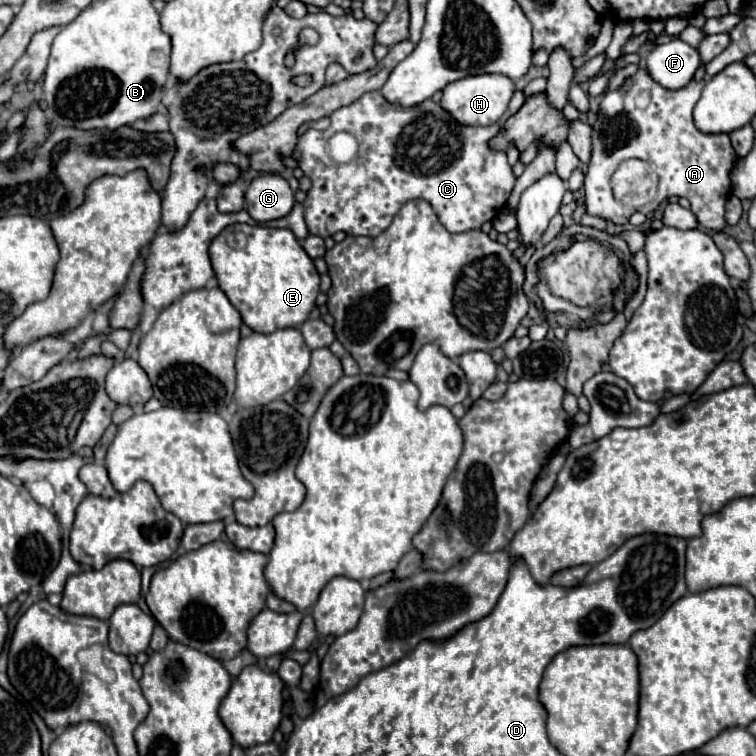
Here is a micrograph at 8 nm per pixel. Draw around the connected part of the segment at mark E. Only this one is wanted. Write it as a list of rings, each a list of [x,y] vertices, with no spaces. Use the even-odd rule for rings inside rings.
[[[229,225],[211,241],[209,257],[221,291],[241,313],[243,323],[255,333],[299,327],[309,317],[319,293],[319,273],[291,229]],[[241,237],[245,237],[245,243],[233,247],[231,239],[237,243]]]

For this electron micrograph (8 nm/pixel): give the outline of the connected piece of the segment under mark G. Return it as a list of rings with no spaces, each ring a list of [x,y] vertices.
[[[271,173],[259,175],[251,181],[251,185],[245,191],[245,201],[249,215],[259,223],[281,219],[295,205],[289,183],[281,175]]]

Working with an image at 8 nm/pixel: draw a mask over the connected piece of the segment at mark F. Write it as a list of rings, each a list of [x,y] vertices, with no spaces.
[[[681,39],[657,45],[647,59],[649,75],[665,89],[685,87],[699,67],[701,59],[697,49],[683,43]]]

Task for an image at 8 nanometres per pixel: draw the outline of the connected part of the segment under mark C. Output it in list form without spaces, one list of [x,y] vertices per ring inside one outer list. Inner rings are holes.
[[[379,91],[365,93],[355,103],[337,109],[329,119],[329,129],[307,129],[297,145],[303,155],[299,167],[305,177],[311,179],[311,189],[307,191],[307,199],[303,203],[311,235],[331,237],[335,231],[345,231],[347,235],[377,237],[391,225],[395,213],[413,199],[429,201],[439,221],[451,233],[481,229],[485,221],[491,221],[503,209],[515,185],[515,175],[507,163],[507,155],[487,149],[487,141],[499,131],[499,123],[491,127],[463,127],[431,99],[419,103],[417,107],[399,107],[389,103]],[[339,131],[351,133],[359,143],[357,159],[351,163],[335,163],[327,153],[329,137]]]

